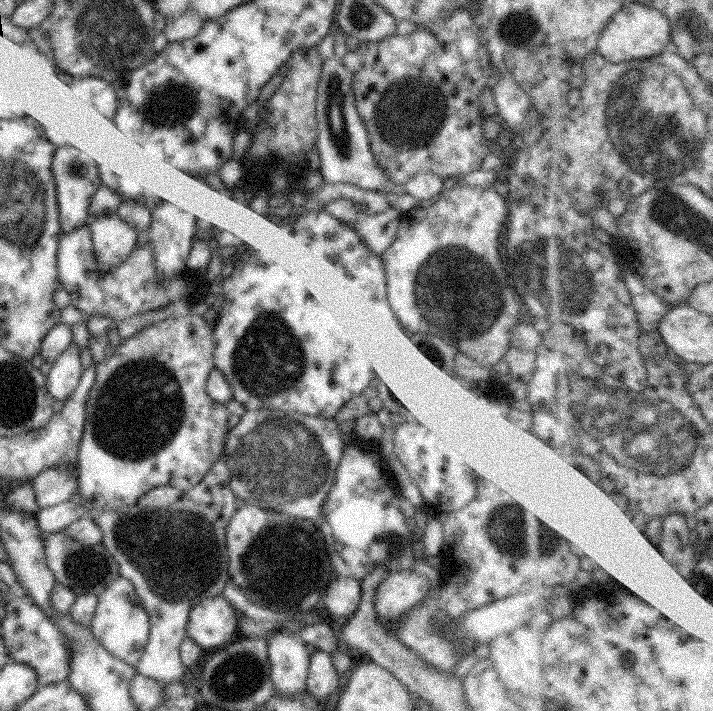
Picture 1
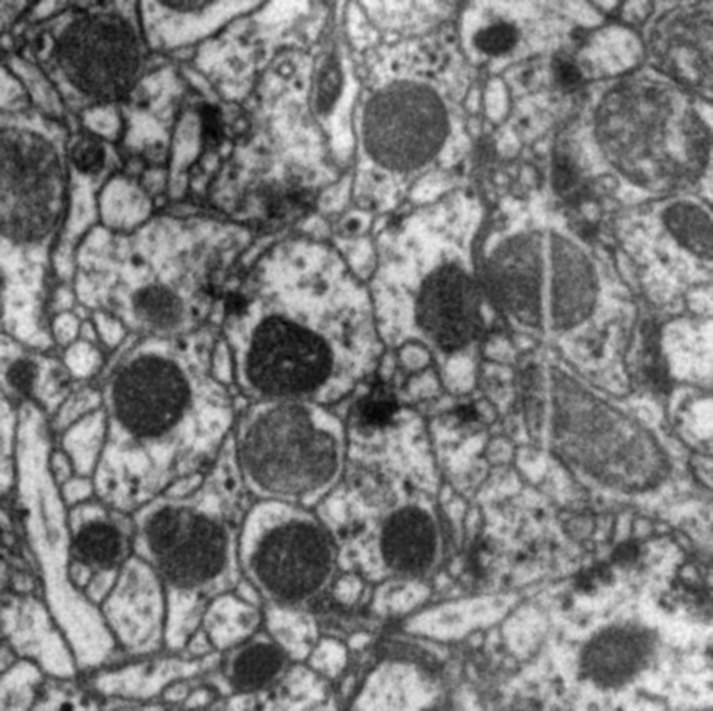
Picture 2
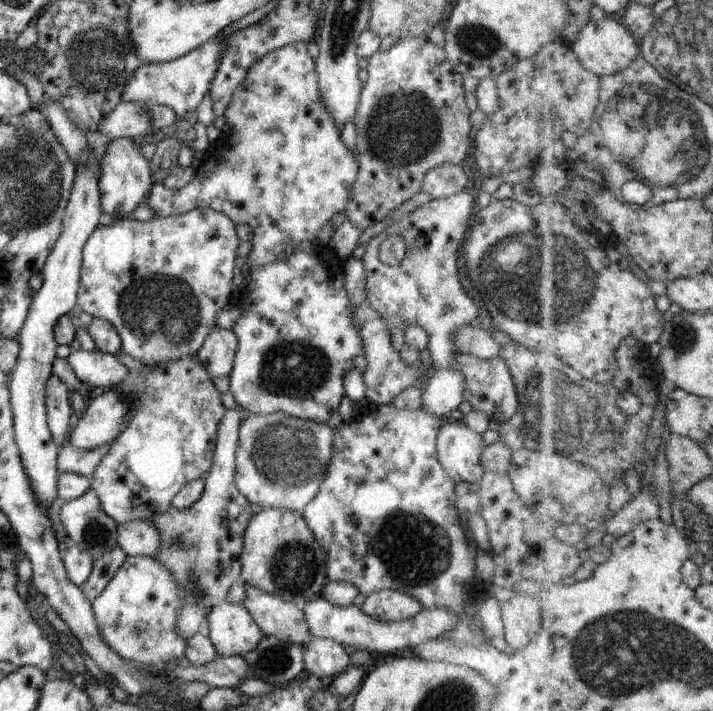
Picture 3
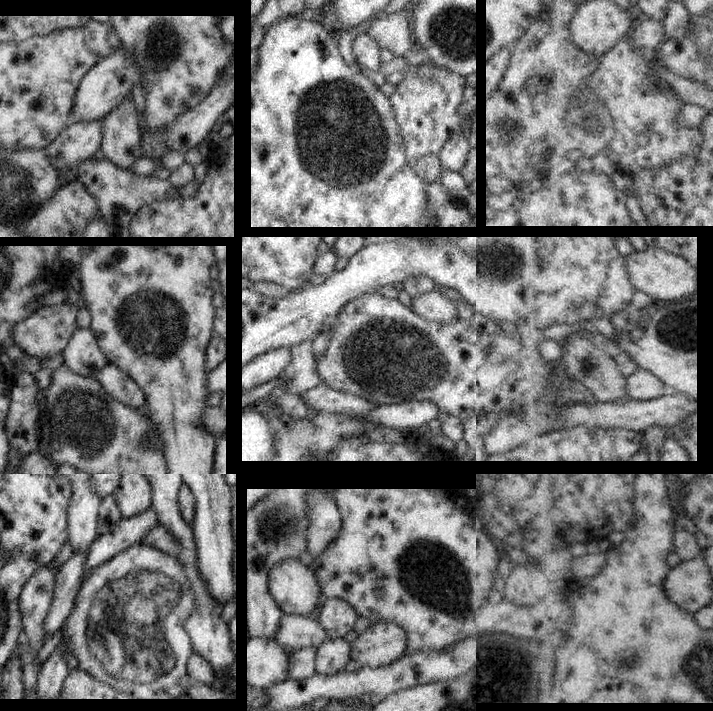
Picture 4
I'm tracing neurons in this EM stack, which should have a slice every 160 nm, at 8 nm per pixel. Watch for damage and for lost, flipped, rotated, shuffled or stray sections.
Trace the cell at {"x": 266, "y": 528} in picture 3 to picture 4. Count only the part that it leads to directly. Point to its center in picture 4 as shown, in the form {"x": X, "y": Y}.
{"x": 292, "y": 586}

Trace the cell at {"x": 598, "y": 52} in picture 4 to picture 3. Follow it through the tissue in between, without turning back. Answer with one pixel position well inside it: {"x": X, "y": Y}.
{"x": 605, "y": 47}

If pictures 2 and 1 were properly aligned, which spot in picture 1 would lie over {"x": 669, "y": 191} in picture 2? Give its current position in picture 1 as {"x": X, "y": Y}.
{"x": 673, "y": 186}

